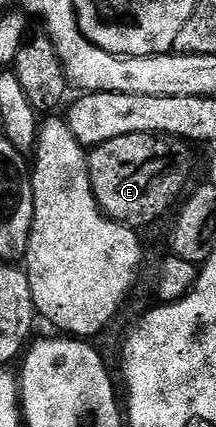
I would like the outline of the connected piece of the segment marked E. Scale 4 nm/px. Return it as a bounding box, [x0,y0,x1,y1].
[87,132,191,230]

